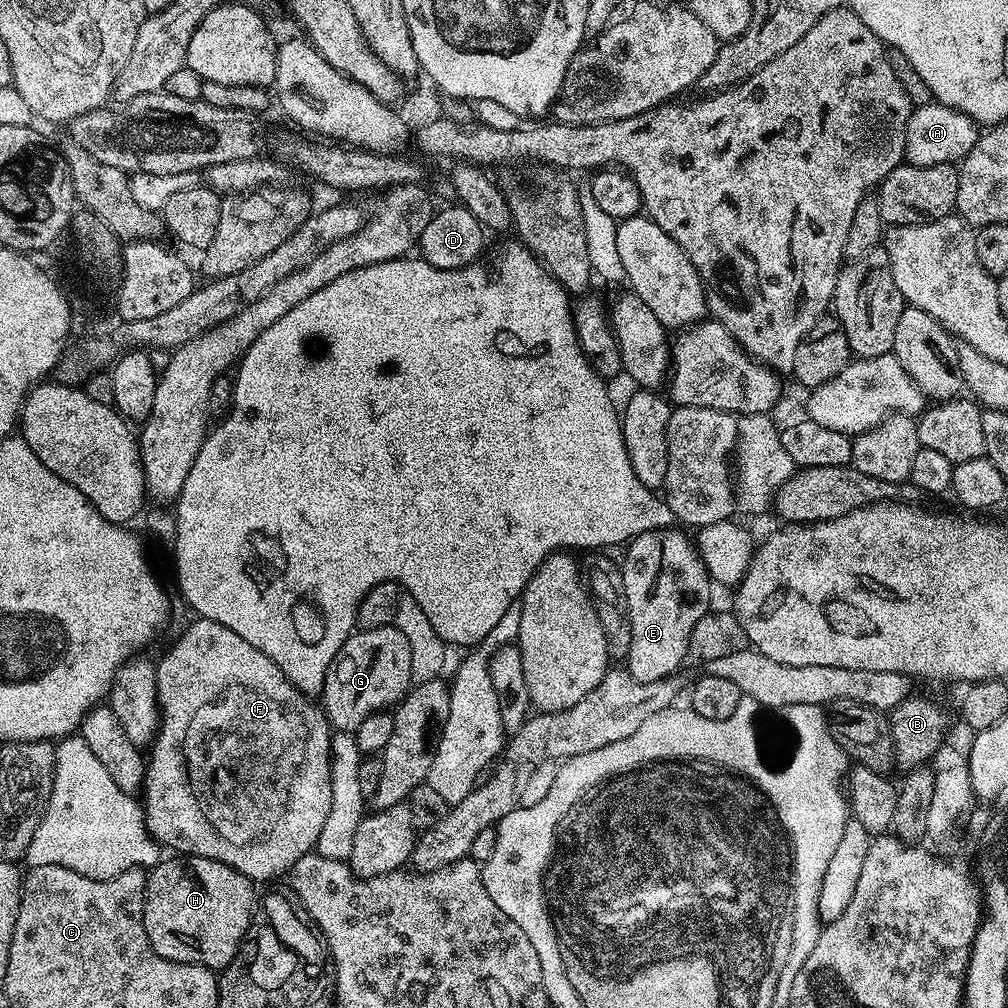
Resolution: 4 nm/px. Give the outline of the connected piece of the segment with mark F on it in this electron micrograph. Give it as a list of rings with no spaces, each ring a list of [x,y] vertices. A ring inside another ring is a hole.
[[[193,619],[193,624],[173,642],[168,648],[168,653],[161,660],[155,661],[156,666],[156,701],[160,703],[160,726],[156,729],[156,735],[150,745],[150,751],[146,756],[146,767],[144,769],[144,787],[142,789],[142,807],[144,809],[144,825],[148,827],[148,833],[157,844],[165,849],[173,848],[173,853],[180,856],[201,856],[202,858],[210,858],[222,862],[226,866],[230,866],[234,870],[238,870],[242,874],[246,874],[254,882],[260,880],[272,880],[275,876],[283,877],[294,866],[294,862],[298,862],[298,858],[302,858],[307,852],[313,851],[318,842],[318,834],[322,832],[322,826],[326,824],[326,814],[330,814],[330,766],[332,765],[332,751],[330,750],[330,742],[332,741],[333,729],[330,727],[328,718],[324,714],[324,709],[315,699],[309,698],[304,693],[298,691],[290,681],[286,678],[286,674],[282,674],[282,670],[278,670],[278,666],[274,666],[274,662],[270,662],[270,658],[266,658],[266,654],[262,654],[262,650],[254,650],[254,646],[250,646],[250,642],[246,642],[246,638],[238,638],[238,634],[234,634],[234,630],[226,630],[226,626],[222,626],[222,622],[217,620]]]

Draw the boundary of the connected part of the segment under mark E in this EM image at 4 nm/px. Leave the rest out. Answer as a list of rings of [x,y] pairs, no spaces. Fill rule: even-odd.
[[[669,526],[658,530],[646,530],[628,541],[623,549],[622,582],[625,584],[628,622],[630,624],[630,648],[626,657],[626,670],[638,682],[653,684],[681,671],[684,659],[689,659],[688,643],[698,620],[710,611],[714,583],[699,556],[693,537],[679,527]]]

